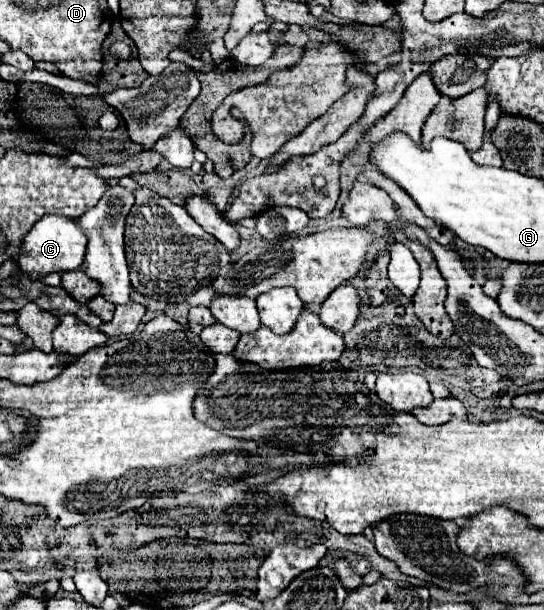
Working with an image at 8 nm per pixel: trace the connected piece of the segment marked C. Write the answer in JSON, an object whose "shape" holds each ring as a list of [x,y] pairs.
{"shape":[[[46,215],[26,235],[26,241],[22,245],[22,253],[18,259],[18,267],[24,273],[28,271],[32,279],[38,279],[40,275],[46,275],[52,271],[74,271],[84,263],[86,243],[88,239],[78,219],[62,217],[62,215]]]}

